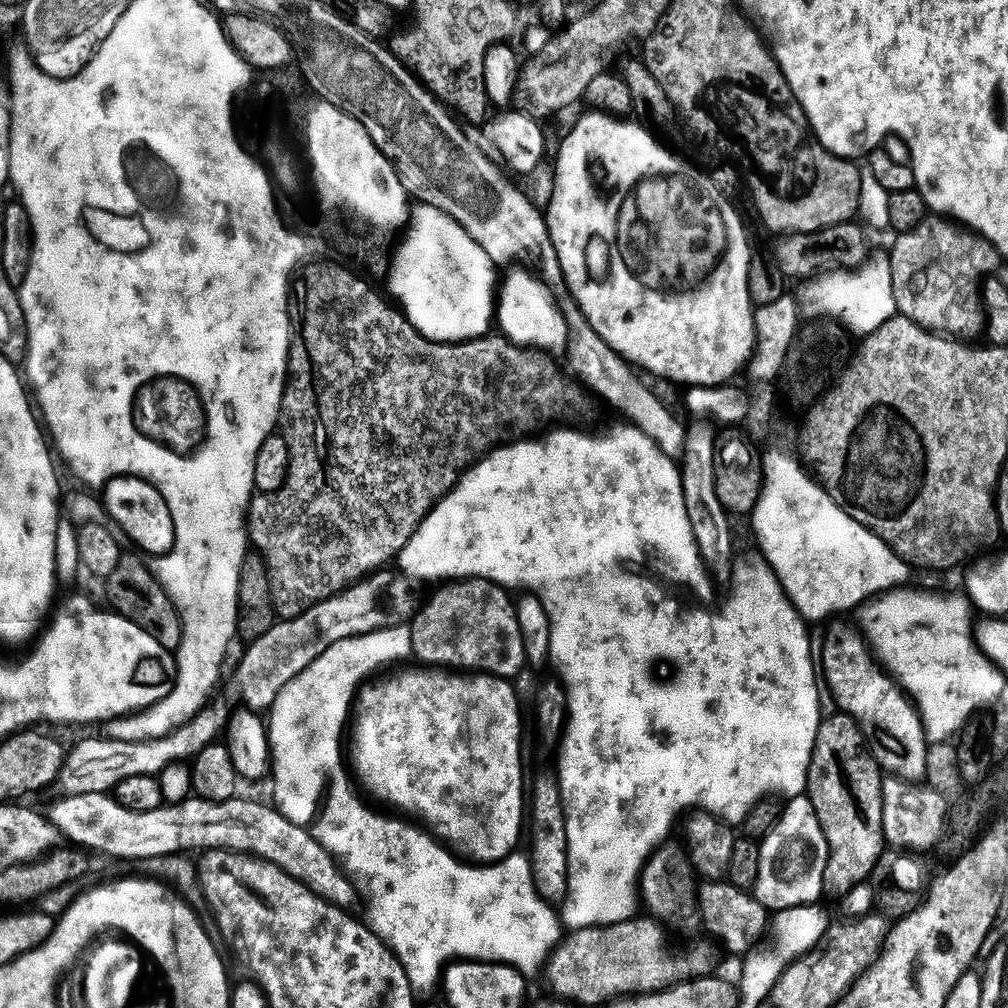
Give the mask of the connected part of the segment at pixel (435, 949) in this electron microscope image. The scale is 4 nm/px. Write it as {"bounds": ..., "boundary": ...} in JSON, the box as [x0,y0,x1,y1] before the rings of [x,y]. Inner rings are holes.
{"bounds":[366,819,562,997],"boundary":[[[403,819],[397,824],[384,824],[384,840],[388,840],[388,852],[392,852],[388,868],[392,872],[400,868],[400,872],[396,876],[388,872],[384,884],[366,882],[367,899],[376,896],[380,916],[388,916],[388,908],[392,908],[392,912],[400,912],[400,920],[412,924],[412,928],[380,928],[376,933],[391,948],[392,955],[400,959],[411,991],[417,997],[435,988],[437,991],[449,962],[507,964],[528,978],[539,968],[541,971],[561,943],[562,920],[539,896],[531,859],[513,854],[505,860],[477,866],[457,858],[421,828]],[[392,896],[400,896],[400,900],[392,900]]]}

